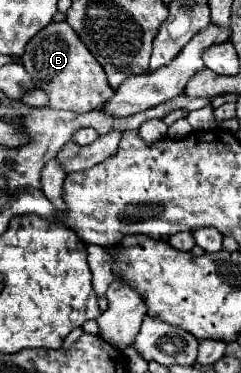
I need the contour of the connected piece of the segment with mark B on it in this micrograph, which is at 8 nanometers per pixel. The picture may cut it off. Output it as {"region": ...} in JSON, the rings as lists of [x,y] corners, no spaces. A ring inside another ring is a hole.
{"region":[[[49,23],[31,43],[27,43],[27,51],[21,57],[23,67],[33,77],[37,89],[41,89],[49,97],[49,107],[55,109],[73,109],[77,113],[89,113],[93,109],[103,107],[111,95],[115,93],[107,79],[103,67],[95,61],[95,57],[83,47],[75,31],[69,23]]]}

